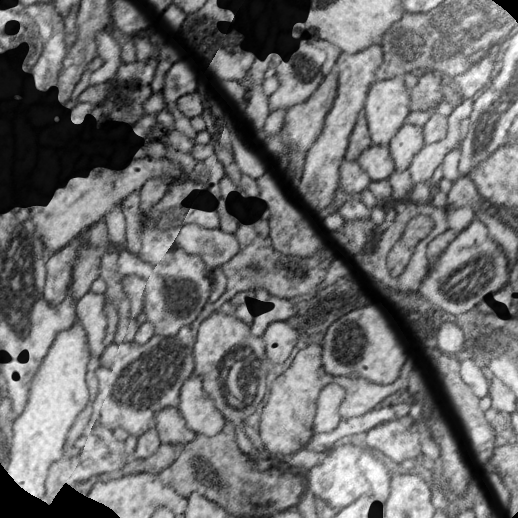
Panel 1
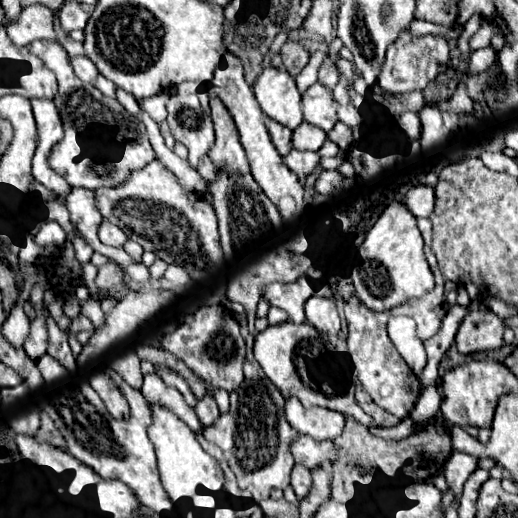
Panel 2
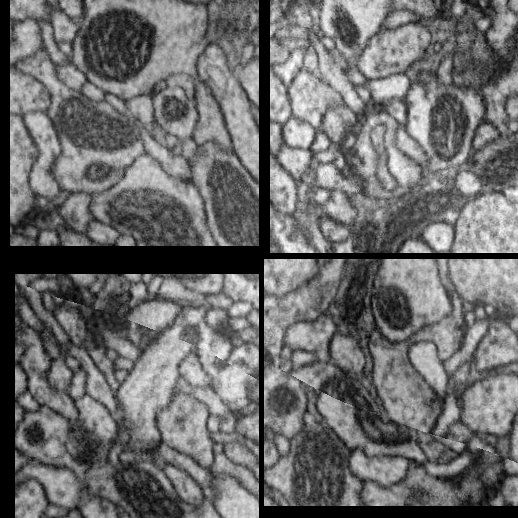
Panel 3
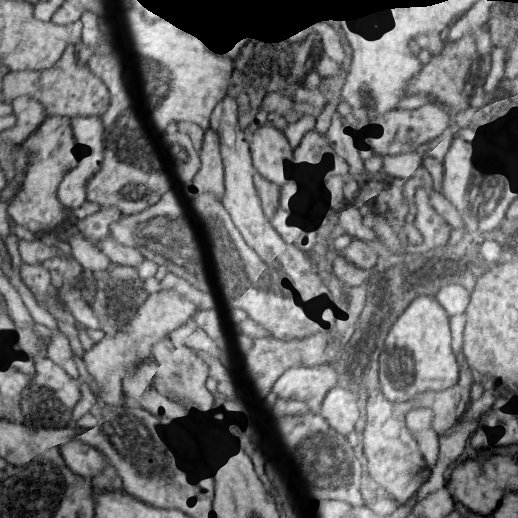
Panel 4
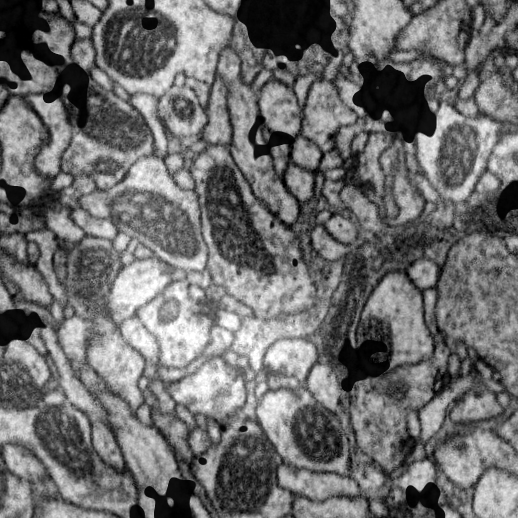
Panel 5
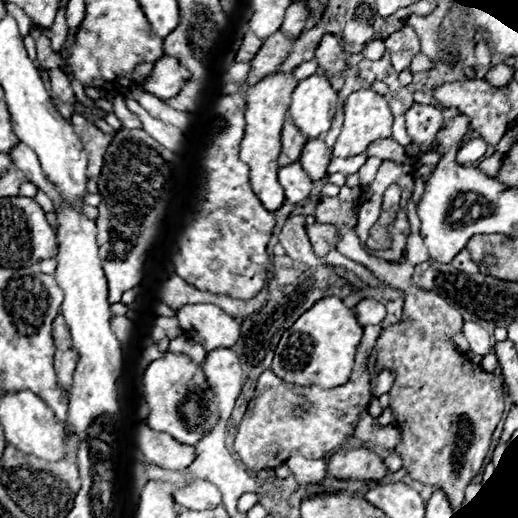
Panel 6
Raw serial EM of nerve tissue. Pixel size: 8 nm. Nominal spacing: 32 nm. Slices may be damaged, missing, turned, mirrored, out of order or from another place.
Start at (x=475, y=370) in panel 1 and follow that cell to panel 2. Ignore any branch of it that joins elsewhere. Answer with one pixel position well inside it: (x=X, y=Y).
(x=499, y=162)

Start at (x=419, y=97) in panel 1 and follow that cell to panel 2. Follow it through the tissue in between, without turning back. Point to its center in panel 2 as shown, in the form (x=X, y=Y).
(x=294, y=58)

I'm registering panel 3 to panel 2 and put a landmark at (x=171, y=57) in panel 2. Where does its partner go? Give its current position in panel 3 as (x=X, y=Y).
(x=157, y=57)

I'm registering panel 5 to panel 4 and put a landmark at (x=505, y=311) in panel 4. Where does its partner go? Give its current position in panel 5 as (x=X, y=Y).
(x=476, y=283)

